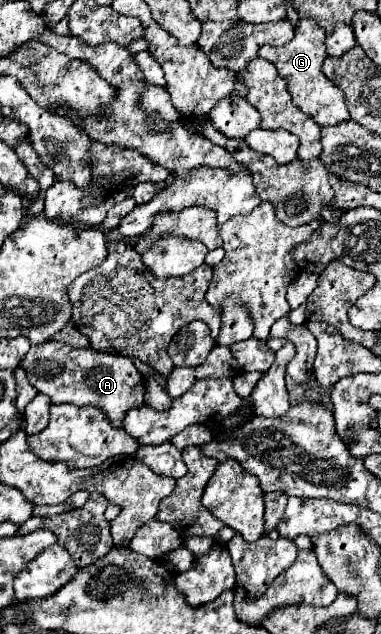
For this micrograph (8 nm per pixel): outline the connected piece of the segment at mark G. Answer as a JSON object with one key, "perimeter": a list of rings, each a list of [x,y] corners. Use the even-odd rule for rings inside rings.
{"perimeter":[[[300,18],[300,22],[294,28],[294,38],[288,44],[280,48],[264,44],[258,50],[258,56],[272,62],[278,68],[280,76],[288,82],[288,92],[296,108],[312,116],[312,120],[316,120],[318,126],[334,126],[342,120],[348,120],[350,114],[344,104],[344,92],[340,92],[340,88],[336,88],[336,84],[332,84],[322,72],[322,62],[326,58],[324,38],[324,30],[314,20]]]}

